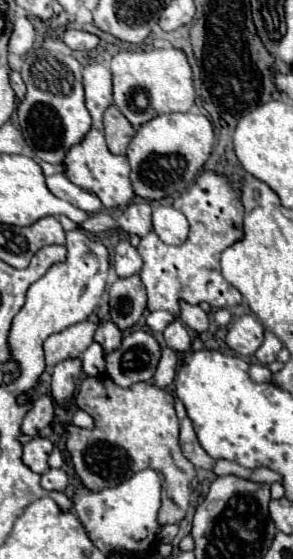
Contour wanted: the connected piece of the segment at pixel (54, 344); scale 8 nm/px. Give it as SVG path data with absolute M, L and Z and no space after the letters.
M86 320L80 324L74 324L58 334L52 334L46 342L44 342L44 356L46 356L46 366L52 368L58 362L66 360L66 358L76 358L80 356L92 342L96 324Z

